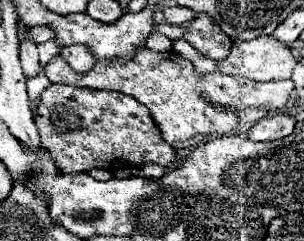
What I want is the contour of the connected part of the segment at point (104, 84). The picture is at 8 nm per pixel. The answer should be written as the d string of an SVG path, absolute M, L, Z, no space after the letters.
M144 47L132 63L96 63L92 71L84 75L76 75L70 67L66 67L64 59L56 55L46 67L44 67L46 77L50 83L60 83L60 85L70 85L70 87L88 87L88 89L110 89L110 91L120 91L126 95L132 95L140 103L144 103L150 109L152 119L156 121L158 129L162 131L162 137L172 145L200 134L200 138L206 139L204 143L218 139L218 137L232 137L240 135L248 139L248 130L260 119L262 119L262 107L246 107L246 109L234 109L234 107L224 107L224 103L216 103L212 95L208 95L203 90L203 76L199 76L194 71L194 65L180 57L174 51L166 53L156 53Z

